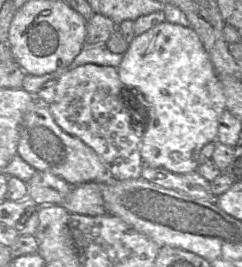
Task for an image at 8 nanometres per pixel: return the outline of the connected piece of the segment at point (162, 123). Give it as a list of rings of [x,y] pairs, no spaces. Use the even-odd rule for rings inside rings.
[[[163,21],[134,37],[117,69],[124,90],[130,93],[130,100],[141,108],[136,107],[136,123],[139,131],[143,127],[140,154],[144,165],[178,174],[196,171],[200,164],[200,151],[217,139],[226,100],[220,79],[195,30],[190,26]]]

